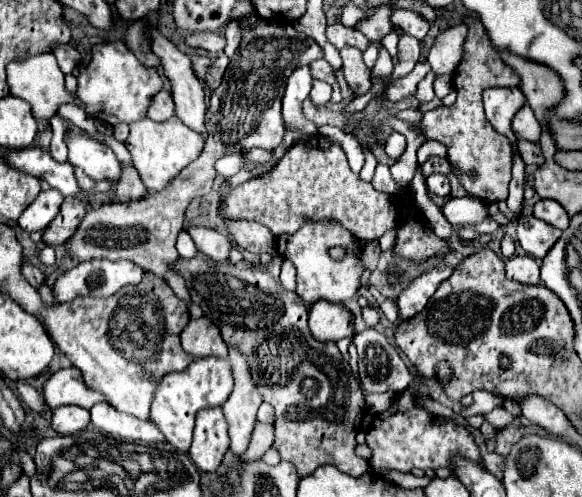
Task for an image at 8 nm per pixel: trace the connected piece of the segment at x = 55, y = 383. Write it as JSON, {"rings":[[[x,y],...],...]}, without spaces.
{"rings":[[[64,368],[64,370],[54,372],[44,382],[42,396],[44,396],[44,402],[50,408],[74,404],[74,406],[90,410],[94,404],[106,402],[104,394],[100,394],[96,390],[90,390],[84,384],[84,380],[80,376],[80,370],[76,370],[76,368]]]}

